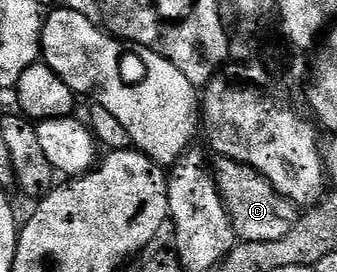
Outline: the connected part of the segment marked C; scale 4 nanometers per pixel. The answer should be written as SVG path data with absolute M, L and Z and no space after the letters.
M225 155L213 158L210 170L220 190L220 196L224 198L224 204L228 206L228 212L232 215L232 224L237 240L241 243L250 241L278 241L278 237L286 237L290 229L294 229L298 218L298 208L262 173L258 173L250 165L242 165L242 161L234 161Z

